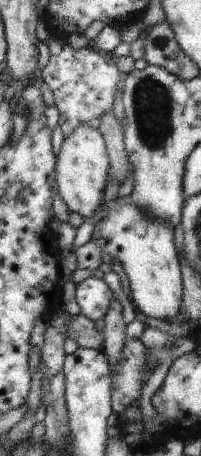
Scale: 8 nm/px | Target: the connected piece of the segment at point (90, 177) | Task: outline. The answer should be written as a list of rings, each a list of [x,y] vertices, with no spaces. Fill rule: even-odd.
[[[84,124],[76,133],[64,139],[57,165],[57,181],[59,193],[73,213],[82,214],[93,221],[94,214],[106,199],[112,169],[109,145],[101,130]]]

